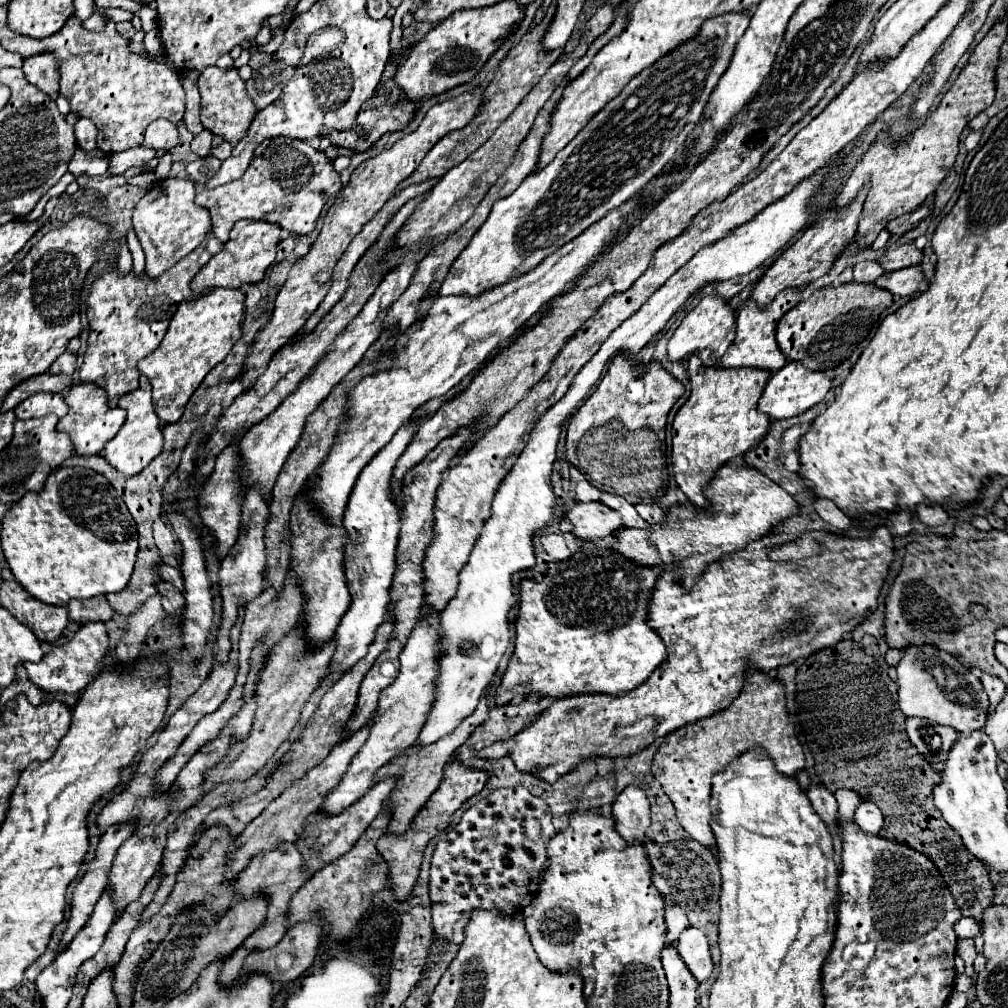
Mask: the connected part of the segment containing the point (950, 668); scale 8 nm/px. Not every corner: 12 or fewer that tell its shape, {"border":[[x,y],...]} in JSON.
{"border":[[908,647],[900,709],[964,735],[990,715],[980,679],[946,651]]}

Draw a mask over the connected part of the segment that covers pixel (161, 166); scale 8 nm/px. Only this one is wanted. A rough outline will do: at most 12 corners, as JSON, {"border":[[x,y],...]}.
{"border":[[170,153],[161,157],[154,171],[158,180],[168,177],[173,160]]}

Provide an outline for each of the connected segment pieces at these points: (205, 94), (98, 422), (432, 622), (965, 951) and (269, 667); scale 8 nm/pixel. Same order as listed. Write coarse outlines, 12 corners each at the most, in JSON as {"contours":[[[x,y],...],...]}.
{"contours":[[[238,71],[198,79],[204,129],[236,145],[258,115]],[[74,385],[56,429],[76,455],[98,455],[120,431],[124,409],[106,391]],[[426,613],[366,743],[320,813],[338,815],[416,743],[432,709],[440,615]],[[972,939],[958,941],[958,955],[966,963],[966,975],[976,979],[972,961],[976,959],[976,949]],[[300,625],[274,647],[252,731],[204,773],[204,793],[250,779],[290,737],[336,641]]]}

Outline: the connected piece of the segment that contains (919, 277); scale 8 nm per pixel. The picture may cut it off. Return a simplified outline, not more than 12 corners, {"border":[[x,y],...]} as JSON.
{"border":[[918,265],[886,273],[874,285],[908,297],[920,289]]}

